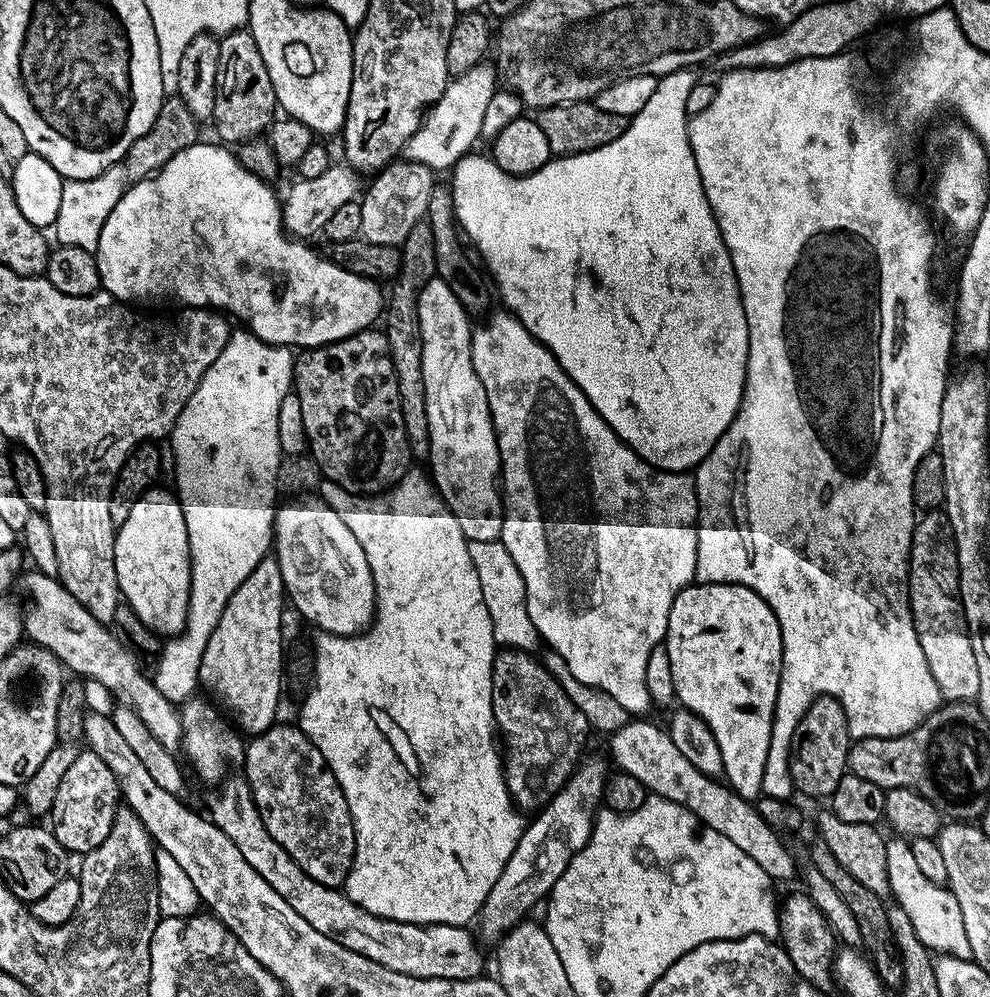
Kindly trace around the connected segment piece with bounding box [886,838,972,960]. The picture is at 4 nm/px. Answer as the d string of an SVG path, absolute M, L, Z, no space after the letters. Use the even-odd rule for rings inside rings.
M892 838L887 841L886 873L889 875L891 899L900 904L902 910L906 910L910 923L914 926L914 934L918 934L918 938L928 947L929 952L971 960L969 939L965 923L962 922L962 909L958 906L958 899L955 898L951 888L935 885L922 874L907 839Z

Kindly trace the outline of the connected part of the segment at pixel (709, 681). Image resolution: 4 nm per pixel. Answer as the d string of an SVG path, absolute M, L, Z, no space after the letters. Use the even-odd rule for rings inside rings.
M693 582L683 588L674 598L674 606L670 606L670 618L668 619L668 632L663 642L669 652L670 671L673 675L673 690L675 699L689 712L693 712L698 718L706 722L710 728L710 734L714 734L714 742L718 742L718 750L722 750L722 766L724 767L723 779L728 787L737 792L744 800L755 801L763 793L762 774L766 774L766 758L770 754L770 738L772 737L772 722L774 710L778 700L778 686L780 685L780 671L782 670L782 630L778 626L778 618L774 610L761 596L754 594L741 584L701 584Z

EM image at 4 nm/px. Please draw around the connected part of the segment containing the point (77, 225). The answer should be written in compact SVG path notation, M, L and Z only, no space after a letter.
M123 163L112 164L93 179L67 180L62 188L59 206L52 231L59 245L78 246L82 250L95 253L102 226L114 206L121 200L129 185L128 172Z

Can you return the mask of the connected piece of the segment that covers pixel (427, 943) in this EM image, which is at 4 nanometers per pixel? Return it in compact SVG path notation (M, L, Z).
M243 775L227 777L222 790L212 804L212 823L238 846L242 858L322 934L334 938L342 946L386 966L398 970L398 974L410 974L414 978L450 978L451 980L474 980L484 968L484 956L477 937L468 933L467 927L458 924L407 924L394 922L362 910L340 888L327 888L307 876L286 852L270 836L263 824L259 808L251 794L251 788Z

